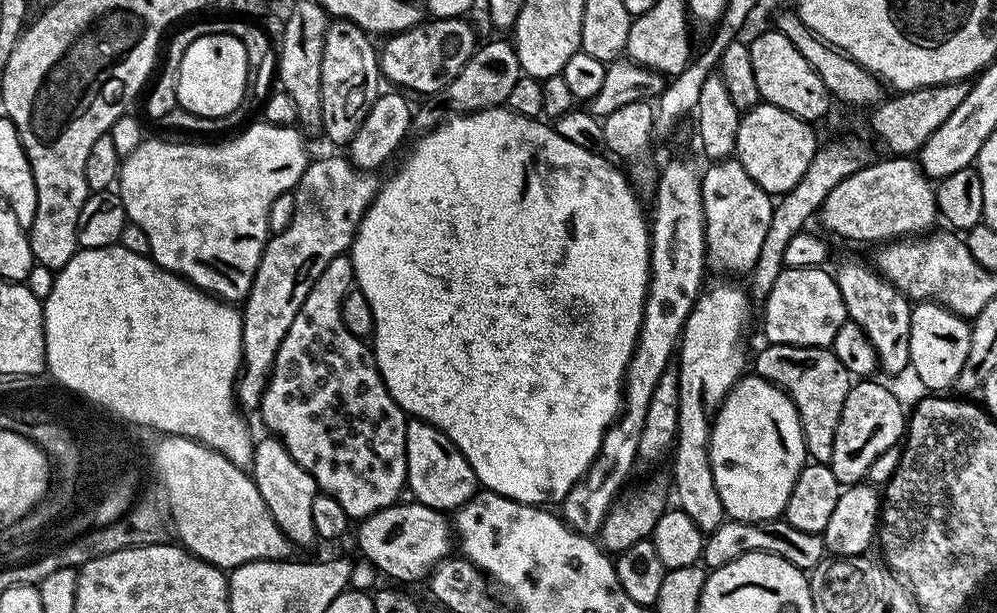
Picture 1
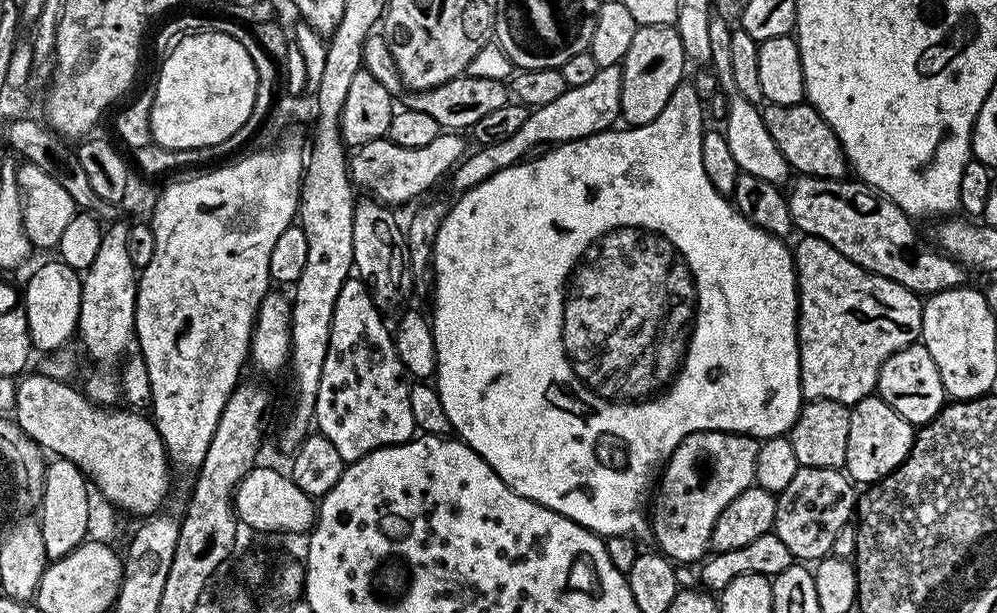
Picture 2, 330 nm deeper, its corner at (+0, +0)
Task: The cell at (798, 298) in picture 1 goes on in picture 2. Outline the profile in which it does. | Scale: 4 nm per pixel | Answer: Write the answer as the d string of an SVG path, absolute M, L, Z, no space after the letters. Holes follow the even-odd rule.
M801 235L799 239L794 244L794 259L796 289L800 295L800 316L796 319L800 342L800 391L808 402L833 400L851 406L876 392L880 368L890 354L921 339L924 305L917 293L850 262L850 258L846 258L846 254L838 254L830 242L817 236Z

